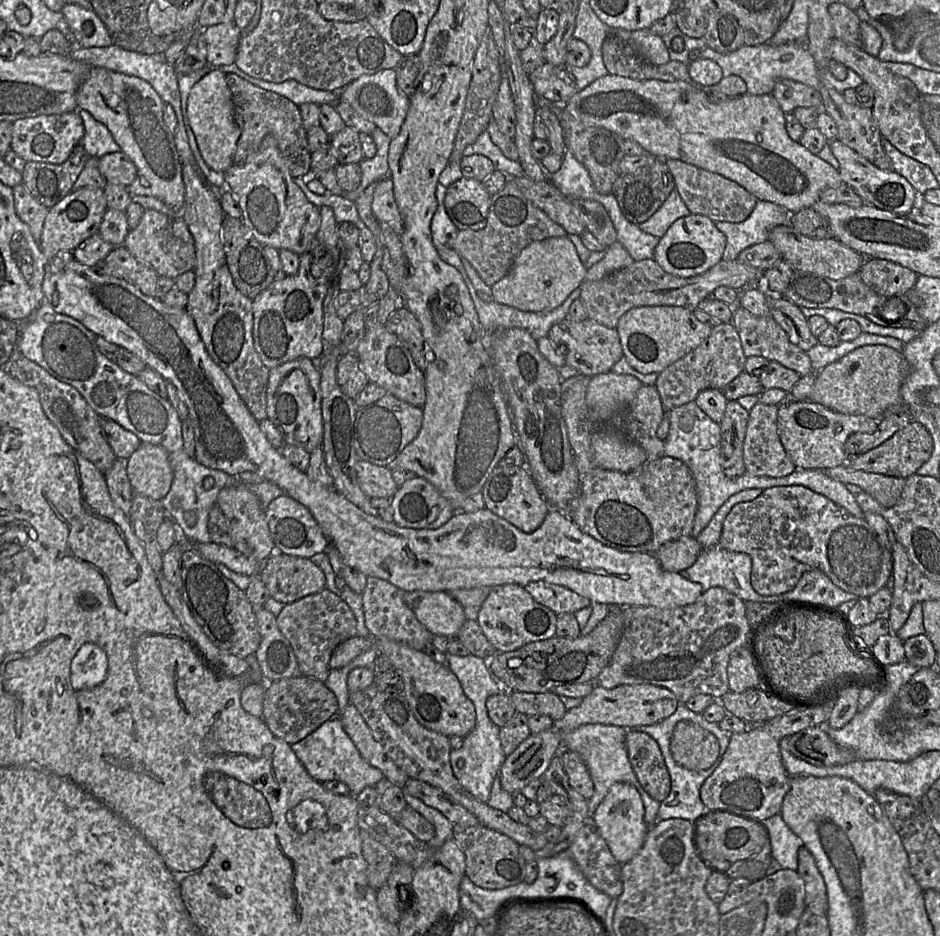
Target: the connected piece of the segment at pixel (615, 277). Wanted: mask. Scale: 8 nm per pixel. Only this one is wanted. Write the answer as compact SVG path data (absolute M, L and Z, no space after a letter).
M654 259L634 261L631 265L619 269L599 280L584 280L579 300L582 302L587 317L606 326L616 328L619 319L628 310L641 306L680 306L691 312L698 304L719 286L727 286L737 291L748 288L750 281L762 283L764 271L740 263L738 260L720 260L702 274L692 277L678 277L665 272Z

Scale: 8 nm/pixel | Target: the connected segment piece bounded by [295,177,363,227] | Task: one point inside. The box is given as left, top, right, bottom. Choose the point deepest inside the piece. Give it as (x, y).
(344, 210)

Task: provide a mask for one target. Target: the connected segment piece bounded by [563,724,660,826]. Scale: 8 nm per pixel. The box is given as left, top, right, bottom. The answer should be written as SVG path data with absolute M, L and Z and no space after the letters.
M584 724L573 731L563 735L563 747L565 751L571 750L577 752L590 773L594 783L594 793L588 800L588 817L592 817L602 802L611 785L617 782L627 783L634 786L639 792L644 805L644 820L648 825L655 825L660 802L653 799L639 783L632 765L628 758L625 745L625 739L628 729L621 726L605 724Z

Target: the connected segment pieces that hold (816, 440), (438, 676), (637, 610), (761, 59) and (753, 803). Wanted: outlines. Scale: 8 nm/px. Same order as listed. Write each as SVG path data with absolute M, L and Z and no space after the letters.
M786 400L778 405L777 430L788 457L797 469L820 469L846 464L844 446L853 433L873 433L879 419L839 413L805 400Z
M356 635L336 647L332 653L329 667L331 670L339 669L370 648L375 648L379 655L387 657L401 674L404 680L404 694L420 724L448 737L465 737L474 729L475 706L465 695L459 679L446 664L435 662L423 651L386 637Z
M721 587L703 592L689 605L674 608L653 606L619 606L625 615L625 626L618 645L607 666L601 671L596 685L612 689L619 685L650 684L669 689L679 703L685 704L698 694L711 695L715 701L729 691L727 666L731 653L744 646L750 626L745 602Z
M769 42L757 46L743 45L731 53L719 53L711 48L691 51L691 60L696 58L710 59L717 63L723 72L723 77L736 75L741 77L747 86L746 94L764 95L771 94L777 82L791 80L815 89L820 89L822 83L827 83L836 91L843 93L845 90L854 89L863 83L862 78L853 70L848 69L845 80L835 79L829 71L818 69L815 59L808 50L806 42L793 42L782 45L771 45Z
M749 726L746 731L731 735L720 764L706 778L700 788L700 798L707 809L727 808L765 820L780 813L783 798L790 789L790 778L782 763L780 740L774 738L760 727Z

